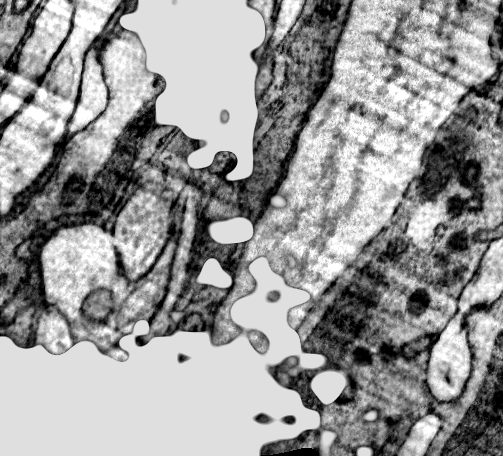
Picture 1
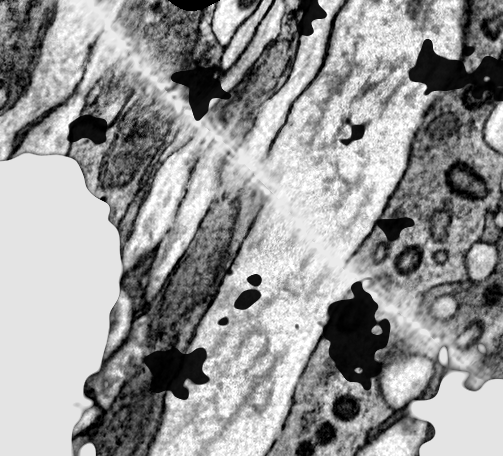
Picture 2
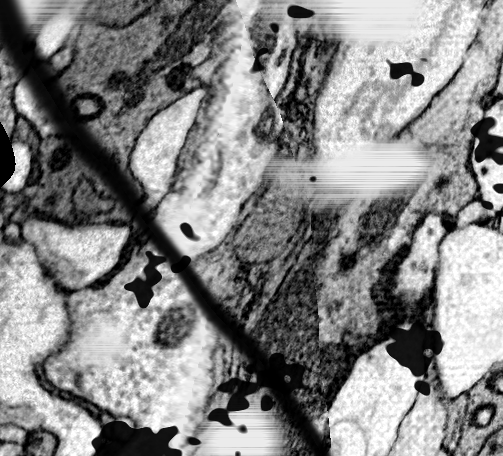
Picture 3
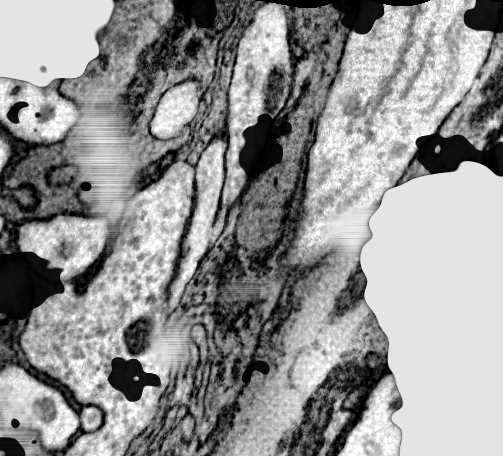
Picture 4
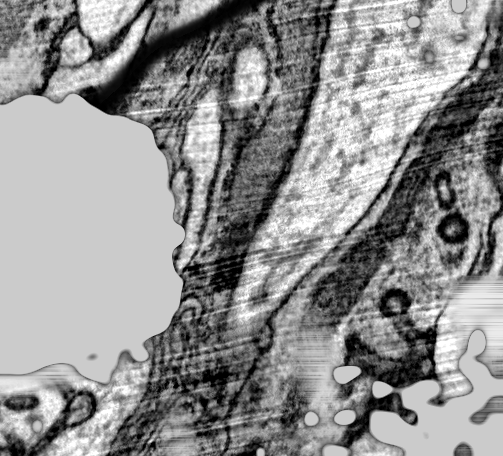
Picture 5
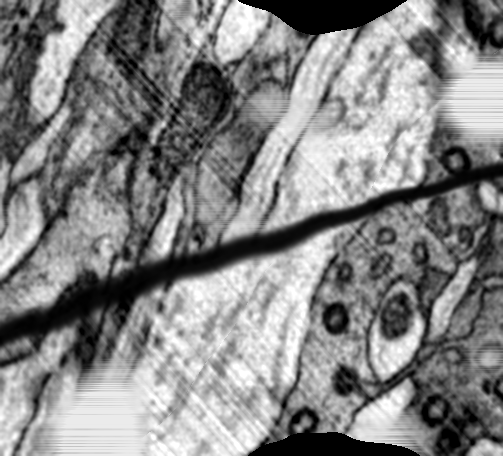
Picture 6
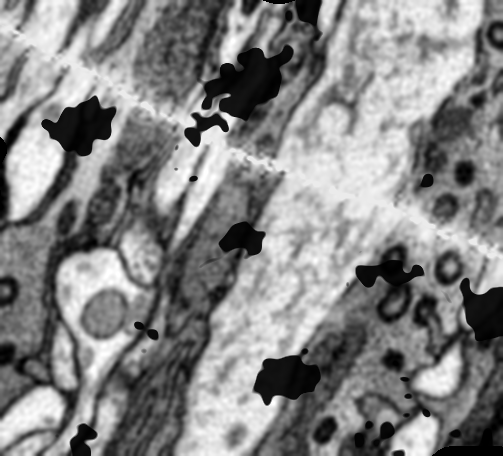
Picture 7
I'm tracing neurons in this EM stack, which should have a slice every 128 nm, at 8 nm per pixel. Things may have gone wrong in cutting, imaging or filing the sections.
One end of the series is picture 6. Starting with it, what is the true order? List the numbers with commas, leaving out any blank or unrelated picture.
6, 2, 7, 1, 5, 4, 3

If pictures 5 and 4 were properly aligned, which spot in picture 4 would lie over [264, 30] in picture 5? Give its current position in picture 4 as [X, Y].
[278, 49]

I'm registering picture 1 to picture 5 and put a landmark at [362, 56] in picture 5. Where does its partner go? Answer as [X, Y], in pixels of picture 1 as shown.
[372, 70]

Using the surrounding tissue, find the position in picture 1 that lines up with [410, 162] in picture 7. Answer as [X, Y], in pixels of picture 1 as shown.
[417, 165]

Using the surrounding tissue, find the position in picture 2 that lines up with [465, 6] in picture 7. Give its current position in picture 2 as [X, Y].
[464, 3]

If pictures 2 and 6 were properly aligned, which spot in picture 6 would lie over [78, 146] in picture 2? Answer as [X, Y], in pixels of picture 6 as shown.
[69, 171]

